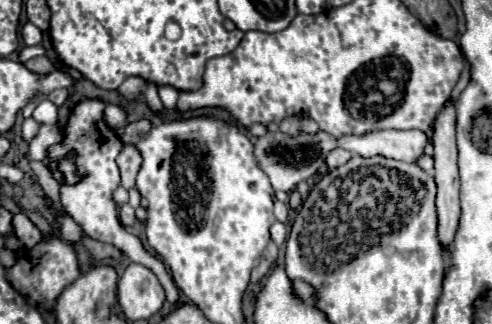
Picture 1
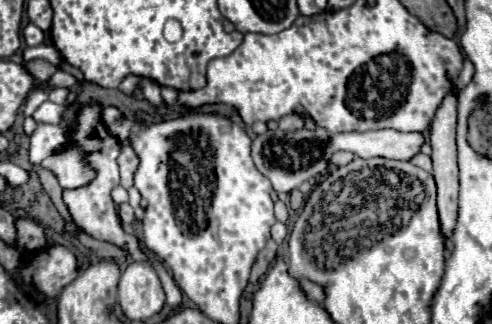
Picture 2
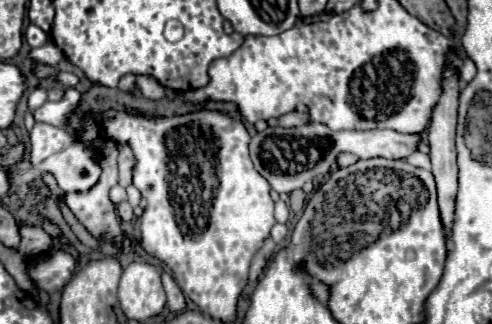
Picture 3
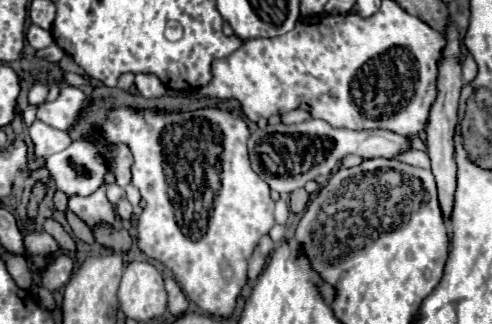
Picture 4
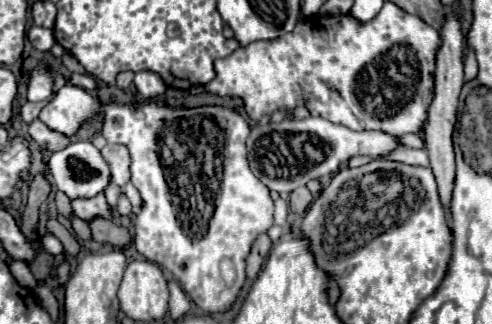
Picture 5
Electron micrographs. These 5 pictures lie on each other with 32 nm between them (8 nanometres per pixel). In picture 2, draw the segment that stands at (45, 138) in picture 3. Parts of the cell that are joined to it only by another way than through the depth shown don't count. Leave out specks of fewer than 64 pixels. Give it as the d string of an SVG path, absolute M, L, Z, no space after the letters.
M38 124L30 136L30 162L40 164L44 158L70 146L70 134L62 126Z

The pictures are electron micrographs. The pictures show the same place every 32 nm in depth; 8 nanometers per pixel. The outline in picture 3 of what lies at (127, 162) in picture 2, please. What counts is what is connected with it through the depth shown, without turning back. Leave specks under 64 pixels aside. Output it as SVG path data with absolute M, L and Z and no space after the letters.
M118 144L118 184L130 186L132 184L132 168L134 168L134 154L128 144Z

